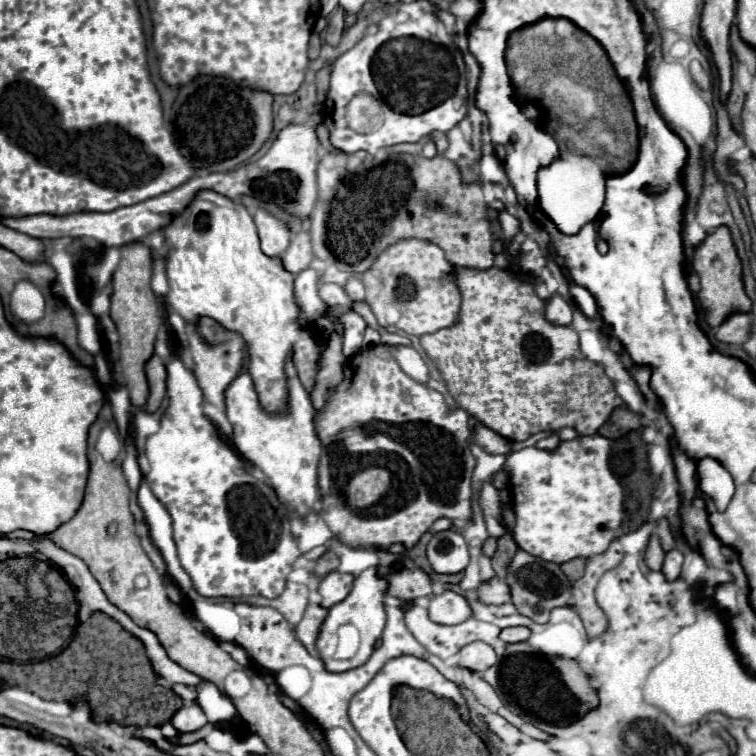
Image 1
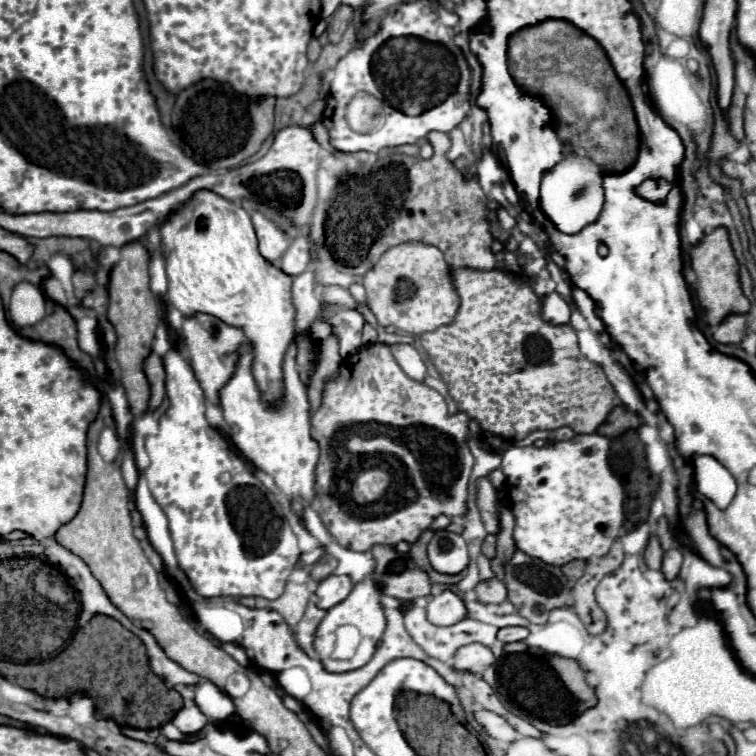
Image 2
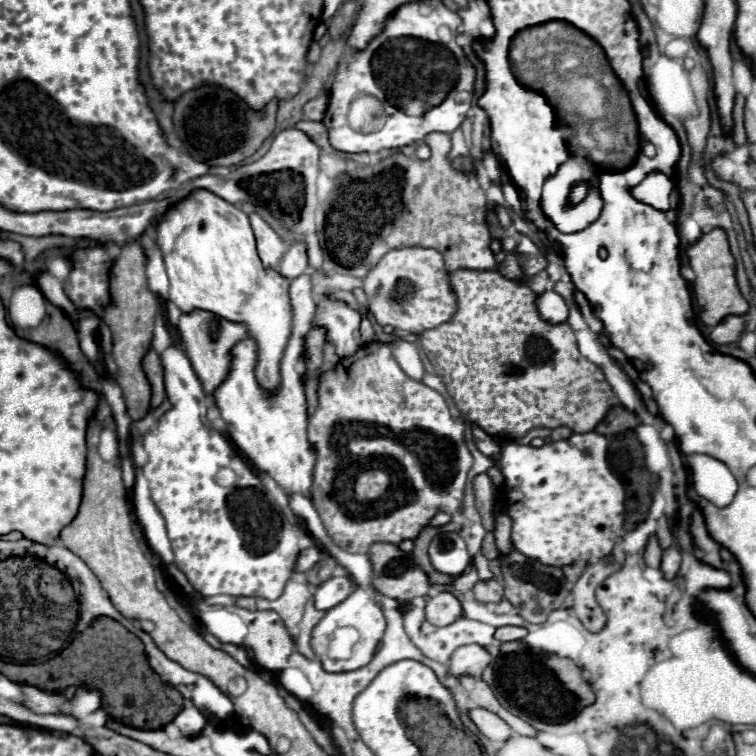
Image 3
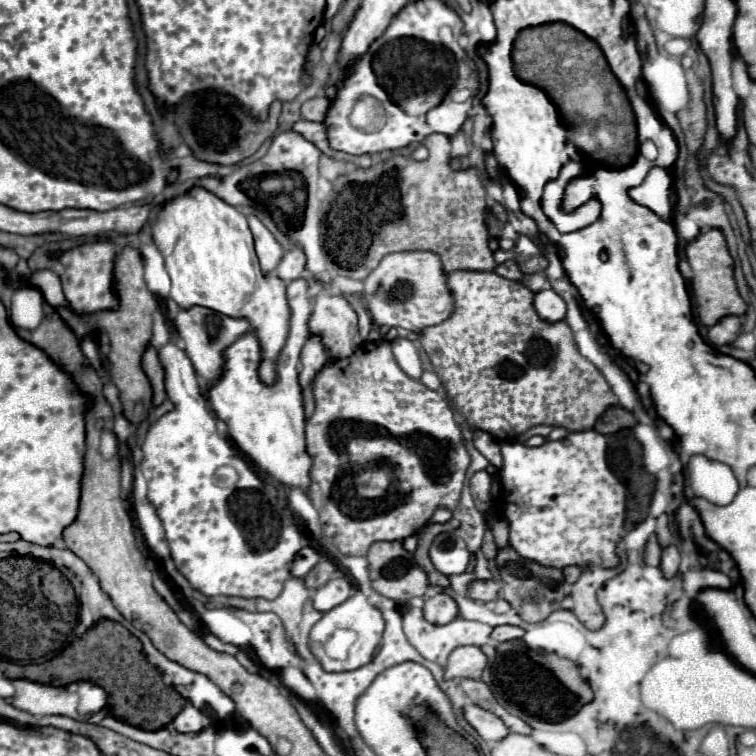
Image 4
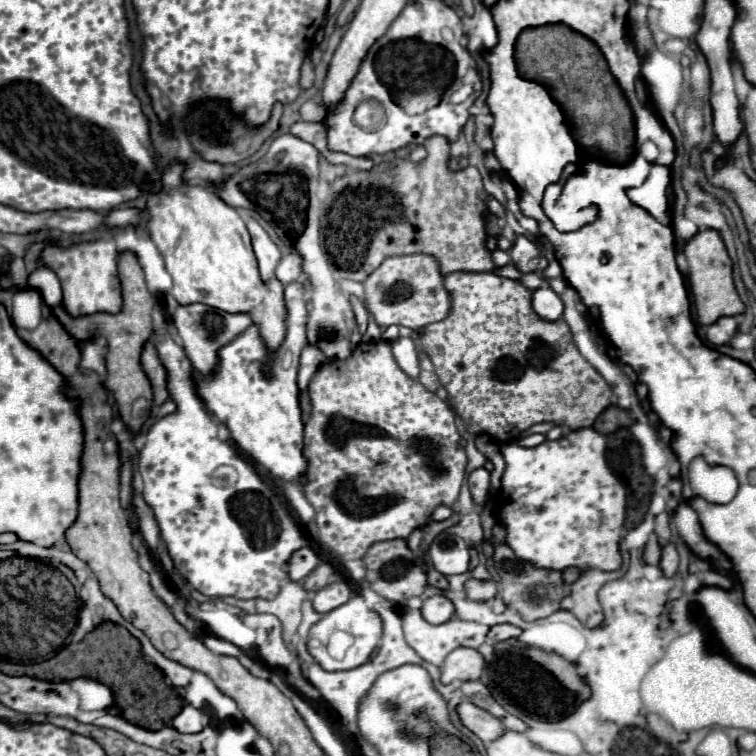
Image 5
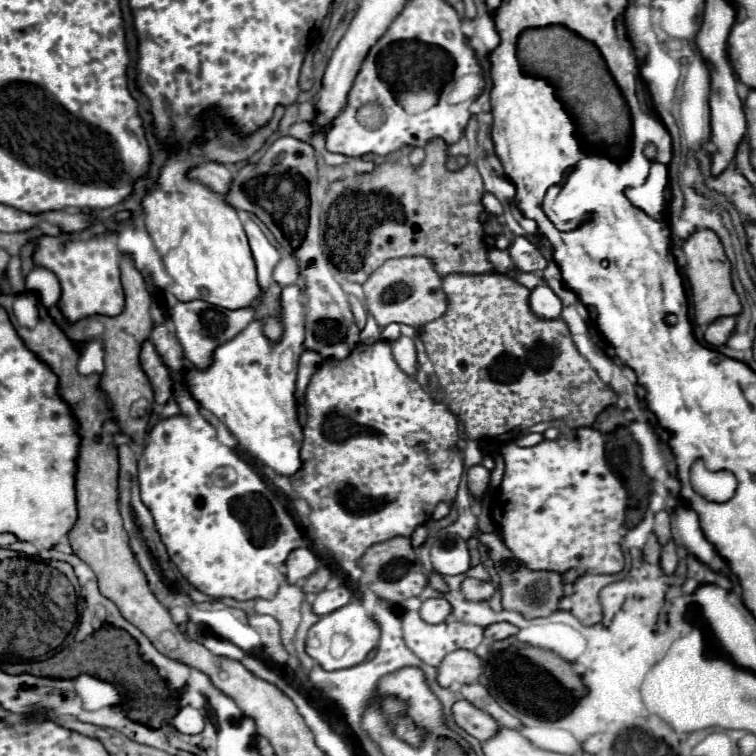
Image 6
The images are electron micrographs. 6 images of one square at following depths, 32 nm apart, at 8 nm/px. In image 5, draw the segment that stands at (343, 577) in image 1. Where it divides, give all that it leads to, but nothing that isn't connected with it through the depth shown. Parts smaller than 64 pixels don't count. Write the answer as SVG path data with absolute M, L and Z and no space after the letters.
M338 580L338 582L332 582L332 584L324 586L322 590L318 590L312 604L314 604L316 612L326 614L326 612L342 606L344 602L348 602L350 596L352 596L352 586L348 586L346 580Z

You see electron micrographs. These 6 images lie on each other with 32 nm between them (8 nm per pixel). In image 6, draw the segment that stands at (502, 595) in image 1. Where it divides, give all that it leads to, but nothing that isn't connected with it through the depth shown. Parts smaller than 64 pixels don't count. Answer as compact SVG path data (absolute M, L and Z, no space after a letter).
M466 578L462 584L462 592L468 600L488 600L496 592L494 582L482 582L476 578Z

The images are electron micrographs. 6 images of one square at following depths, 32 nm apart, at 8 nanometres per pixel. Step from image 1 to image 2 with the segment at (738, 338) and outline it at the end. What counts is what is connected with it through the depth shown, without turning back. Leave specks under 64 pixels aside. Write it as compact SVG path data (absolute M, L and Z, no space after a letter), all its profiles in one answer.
M732 314L720 326L714 328L714 340L722 344L740 344L746 336L746 316Z

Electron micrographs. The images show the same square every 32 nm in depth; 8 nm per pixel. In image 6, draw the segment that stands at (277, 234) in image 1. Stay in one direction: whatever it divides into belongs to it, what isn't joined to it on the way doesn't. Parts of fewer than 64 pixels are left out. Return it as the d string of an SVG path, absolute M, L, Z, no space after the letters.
M248 220L244 224L244 230L248 232L250 248L252 248L252 254L256 260L256 268L258 268L260 286L268 288L272 284L272 270L280 260L280 252L274 248L274 244L270 244L266 234L260 230L260 226L254 220Z

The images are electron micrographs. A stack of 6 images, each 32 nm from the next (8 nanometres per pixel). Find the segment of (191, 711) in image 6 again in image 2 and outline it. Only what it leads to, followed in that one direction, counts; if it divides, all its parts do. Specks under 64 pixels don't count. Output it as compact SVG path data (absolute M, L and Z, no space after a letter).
M186 704L174 718L172 724L184 732L184 734L194 734L198 730L202 730L206 726L206 716L200 712L200 708L196 704Z

